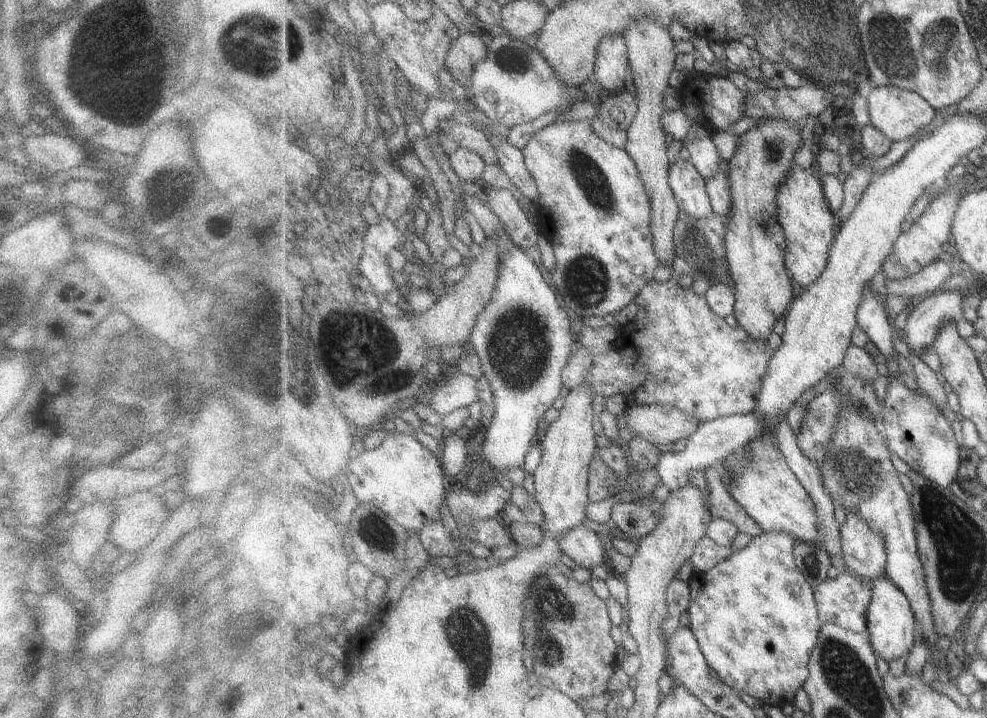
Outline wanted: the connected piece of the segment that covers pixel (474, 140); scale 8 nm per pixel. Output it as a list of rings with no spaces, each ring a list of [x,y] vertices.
[[[451,118],[439,121],[439,132],[458,142],[459,146],[476,152],[486,164],[497,164],[499,156],[490,136],[483,129],[461,124]]]

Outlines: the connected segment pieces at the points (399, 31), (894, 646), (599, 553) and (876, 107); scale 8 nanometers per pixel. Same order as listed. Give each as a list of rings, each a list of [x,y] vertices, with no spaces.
[[[379,3],[371,6],[369,10],[374,33],[385,46],[389,46],[389,58],[394,65],[405,74],[405,78],[415,89],[430,98],[443,101],[459,101],[458,99],[445,99],[442,96],[440,73],[446,68],[446,56],[452,42],[462,35],[462,30],[438,7],[433,8],[433,16],[424,21],[414,21],[407,18],[403,8],[397,3]]]
[[[879,580],[871,583],[874,590],[872,604],[868,608],[867,635],[877,656],[888,664],[912,652],[918,640],[916,615],[907,595],[893,581]]]
[[[587,526],[567,529],[558,540],[560,549],[580,567],[587,569],[608,565],[607,555],[600,537]]]
[[[896,86],[875,87],[866,98],[870,122],[893,142],[913,137],[935,118],[935,109],[920,94]]]

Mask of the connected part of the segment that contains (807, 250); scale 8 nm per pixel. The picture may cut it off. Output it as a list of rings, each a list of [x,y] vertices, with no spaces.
[[[794,164],[780,184],[776,201],[777,216],[786,236],[786,269],[798,291],[805,290],[828,268],[832,244],[836,240],[835,232],[833,232],[835,214],[825,196],[819,170],[816,167],[805,170]]]

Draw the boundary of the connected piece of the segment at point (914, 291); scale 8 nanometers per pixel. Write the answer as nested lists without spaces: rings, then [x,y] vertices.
[[[937,259],[906,279],[885,278],[886,292],[887,294],[905,296],[911,304],[914,304],[919,299],[942,288],[945,280],[948,280],[947,278],[953,274],[953,266],[950,262]]]

